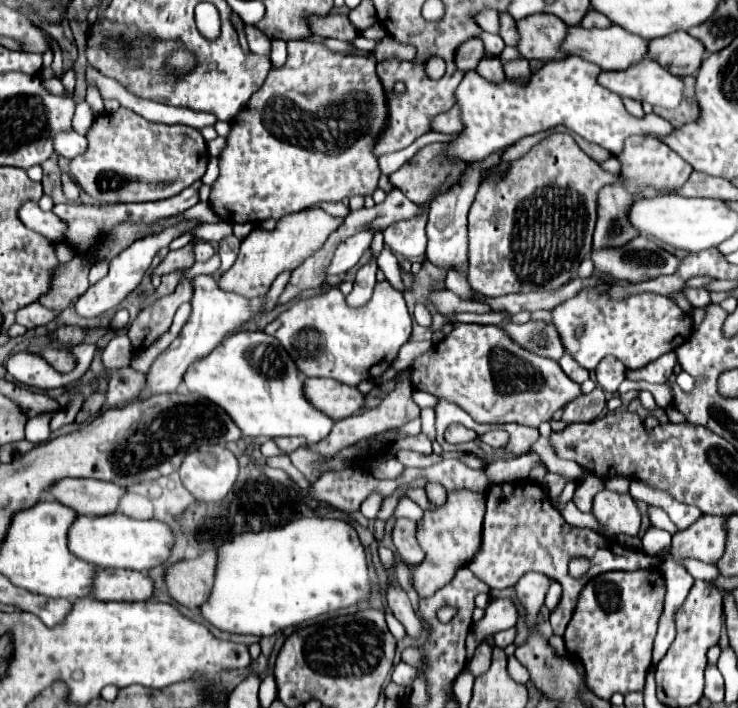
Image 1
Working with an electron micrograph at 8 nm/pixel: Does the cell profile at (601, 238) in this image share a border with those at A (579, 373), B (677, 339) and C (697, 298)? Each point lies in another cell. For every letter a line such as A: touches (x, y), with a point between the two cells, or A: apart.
A: apart
B: apart
C: apart

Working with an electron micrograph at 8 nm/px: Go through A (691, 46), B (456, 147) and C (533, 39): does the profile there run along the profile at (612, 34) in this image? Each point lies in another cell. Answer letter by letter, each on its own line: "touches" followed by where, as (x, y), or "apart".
A: touches (647, 49)
B: touches (586, 60)
C: touches (562, 41)

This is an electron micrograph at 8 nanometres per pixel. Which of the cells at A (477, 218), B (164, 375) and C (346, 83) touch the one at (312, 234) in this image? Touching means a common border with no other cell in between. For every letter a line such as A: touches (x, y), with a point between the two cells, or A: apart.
A: apart
B: touches (237, 293)
C: touches (295, 212)

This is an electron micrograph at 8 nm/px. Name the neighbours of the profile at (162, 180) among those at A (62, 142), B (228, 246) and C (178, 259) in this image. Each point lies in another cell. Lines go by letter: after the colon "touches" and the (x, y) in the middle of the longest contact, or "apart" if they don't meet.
A: touches (84, 151)
B: apart
C: apart

